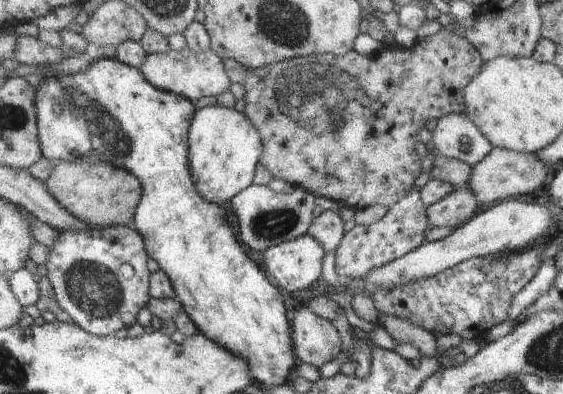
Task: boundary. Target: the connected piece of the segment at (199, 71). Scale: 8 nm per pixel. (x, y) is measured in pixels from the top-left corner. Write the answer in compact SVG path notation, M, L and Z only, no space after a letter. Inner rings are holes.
M187 47L183 50L171 50L165 54L148 54L140 69L153 86L179 94L194 103L203 97L219 96L227 92L233 84L225 70L223 59L211 48L195 52Z

